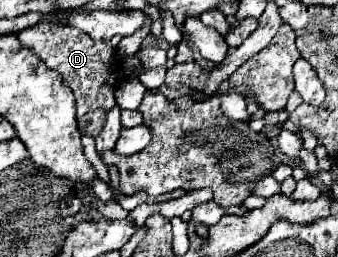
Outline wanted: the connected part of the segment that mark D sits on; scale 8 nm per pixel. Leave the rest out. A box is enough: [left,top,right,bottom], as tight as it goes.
[17,22,123,136]

